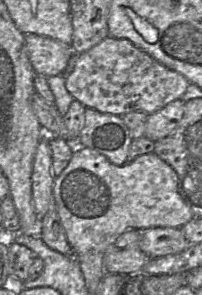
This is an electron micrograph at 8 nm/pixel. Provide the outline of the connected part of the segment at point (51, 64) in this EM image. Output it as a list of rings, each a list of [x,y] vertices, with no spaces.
[[[25,34],[25,48],[36,75],[61,75],[74,54],[71,45],[47,36]]]

